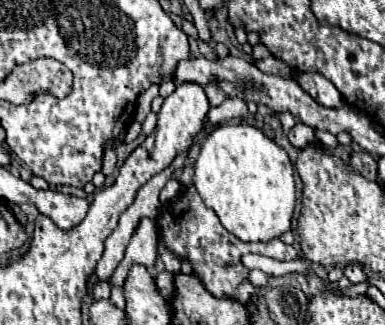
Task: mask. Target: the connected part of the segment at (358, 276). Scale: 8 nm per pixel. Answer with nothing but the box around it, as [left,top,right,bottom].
[344,265,366,283]

